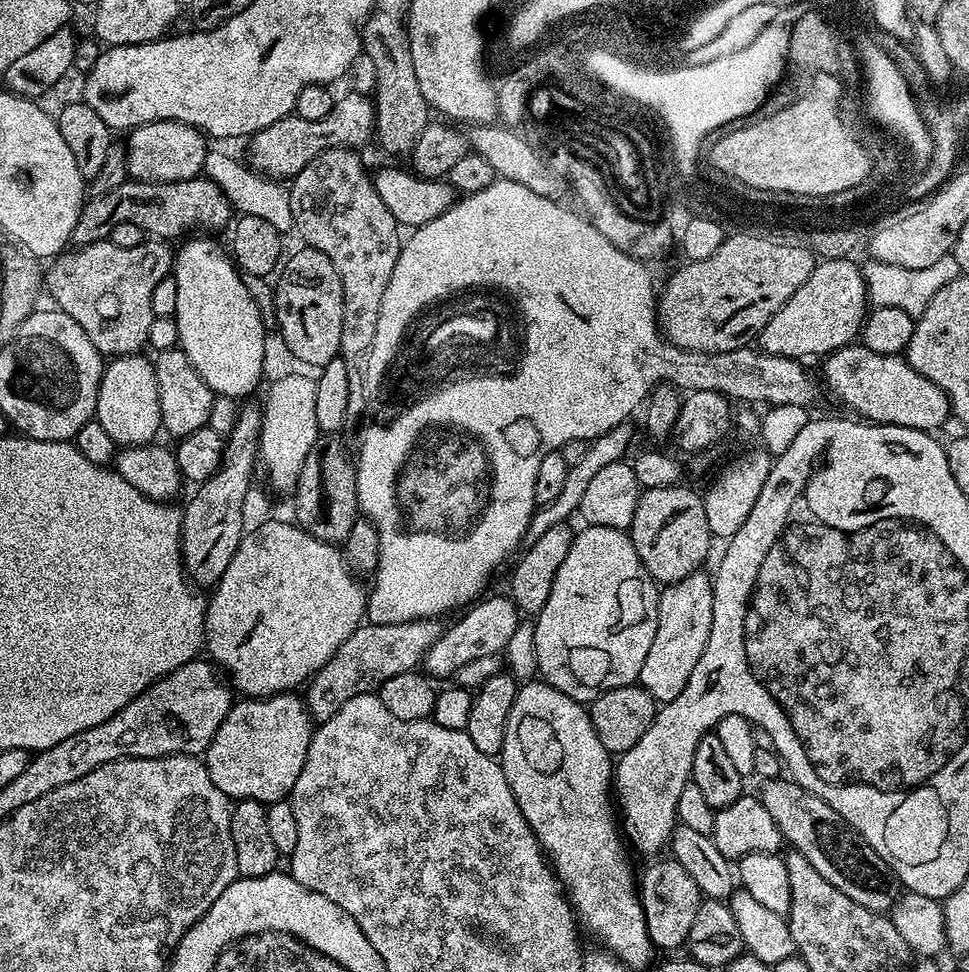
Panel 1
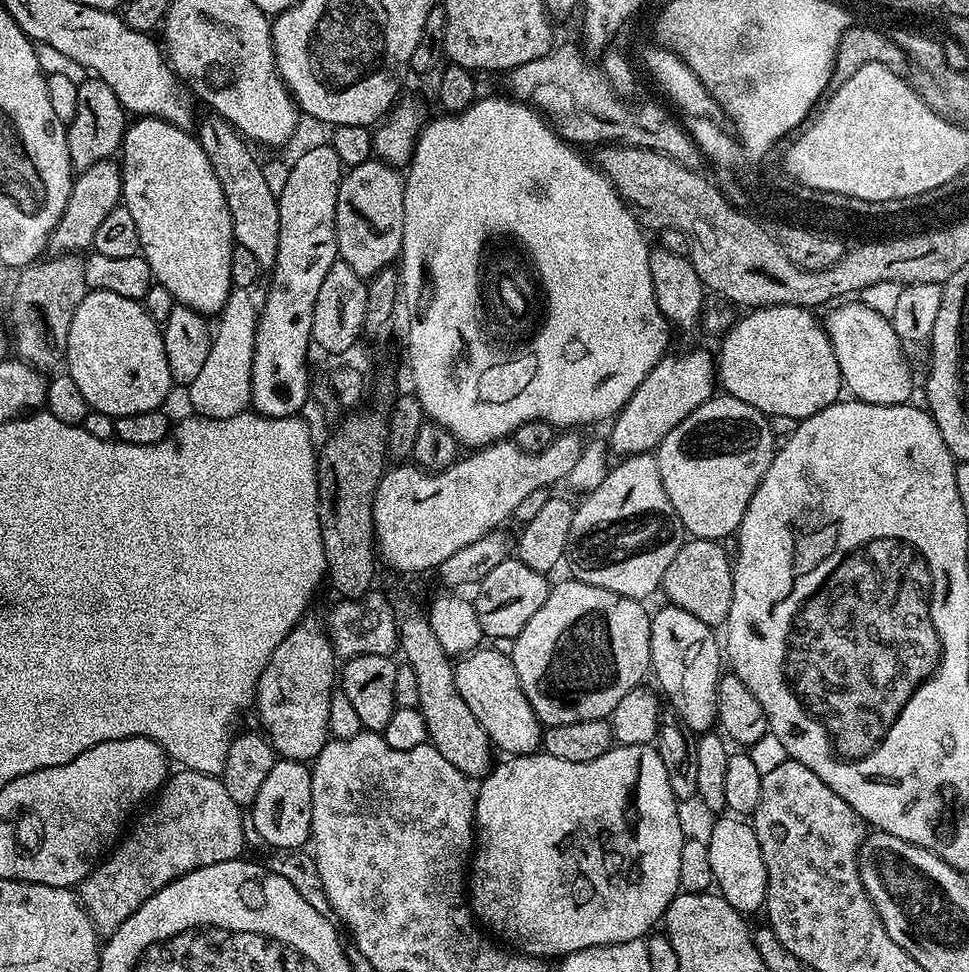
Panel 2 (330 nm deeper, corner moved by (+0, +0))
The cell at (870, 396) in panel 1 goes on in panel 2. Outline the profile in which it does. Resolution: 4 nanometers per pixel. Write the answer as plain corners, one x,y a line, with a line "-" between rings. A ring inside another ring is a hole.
779,304
769,308
753,308
743,315
740,321
737,319
723,333
720,356
718,352
718,384
727,395
754,406
769,418
786,415
797,422
826,410
826,406
841,399
842,381
832,341
825,331
825,325
820,322
816,324
812,317
815,315
809,309

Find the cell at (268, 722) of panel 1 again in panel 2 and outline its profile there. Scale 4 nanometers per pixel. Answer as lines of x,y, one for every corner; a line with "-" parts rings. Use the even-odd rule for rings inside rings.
306,614
290,630
290,634
286,634
286,638
278,642
278,650
270,654
270,662
266,670
262,670
262,678
256,687
254,709
256,708
261,722
264,723
262,731
272,743
272,749
276,751
277,757
311,762
328,745
330,702
337,684
338,657
336,649
332,646
332,639
328,637
325,621
315,620
312,614

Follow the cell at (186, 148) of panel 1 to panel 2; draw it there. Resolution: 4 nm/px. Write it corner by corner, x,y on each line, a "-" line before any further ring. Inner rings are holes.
115,159
103,160
83,169
73,179
66,210
62,210
62,218
58,218
58,226
48,240
48,248
56,254
80,254
91,249
98,226
102,226
110,210
121,207
123,194
124,177

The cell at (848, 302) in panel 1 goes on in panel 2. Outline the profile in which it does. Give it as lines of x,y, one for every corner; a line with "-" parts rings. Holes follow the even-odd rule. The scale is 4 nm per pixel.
696,348
693,352
684,352
680,357
666,354
662,359
656,361
654,370
650,370
650,374
646,374
646,378
642,378
642,386
638,386
638,390
634,390
634,394
630,394
630,402
626,402
626,406
611,421
610,427
612,432
608,435
609,451
616,458
625,458
627,456
638,456
641,454
651,453
659,448
661,442
666,438
666,434
670,434
670,430
674,430
674,426
678,426
678,422
682,422
682,418
690,418
690,414
694,414
694,410
698,410
698,406
702,406
702,402
706,402
717,391
718,388
718,368
714,363
714,356
707,352
704,348

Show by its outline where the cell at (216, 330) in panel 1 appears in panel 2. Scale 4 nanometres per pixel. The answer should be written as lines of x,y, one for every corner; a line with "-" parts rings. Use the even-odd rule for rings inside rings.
145,116
133,119
127,125
122,145
123,156
124,160
119,161
124,177
122,204
130,210
138,225
140,250
144,261
150,266
155,283
166,286
177,304
185,304
195,312
219,313
233,289
230,278
230,254
234,243
232,223
222,186
199,140
191,131
153,116

